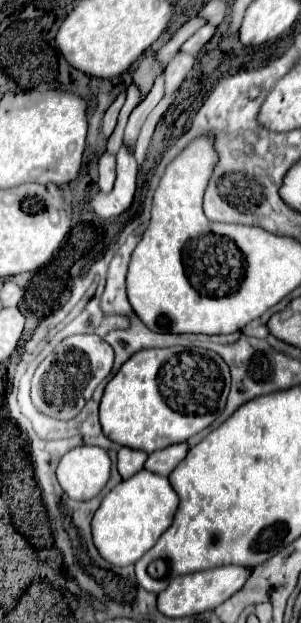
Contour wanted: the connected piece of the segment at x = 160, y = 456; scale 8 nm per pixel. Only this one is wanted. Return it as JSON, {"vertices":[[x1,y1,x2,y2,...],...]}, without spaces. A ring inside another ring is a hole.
{"vertices":[[180,442,180,444,174,444,174,446,168,446,164,450,156,450,148,456,144,468,154,472,154,474,160,474,160,476,168,476,180,460,184,460,184,456,188,454,188,444,186,442]]}

